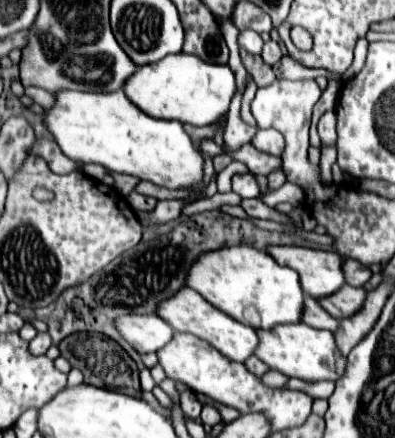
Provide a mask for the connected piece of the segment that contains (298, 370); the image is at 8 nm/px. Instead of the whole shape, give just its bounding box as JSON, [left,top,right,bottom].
[256,324,346,382]

